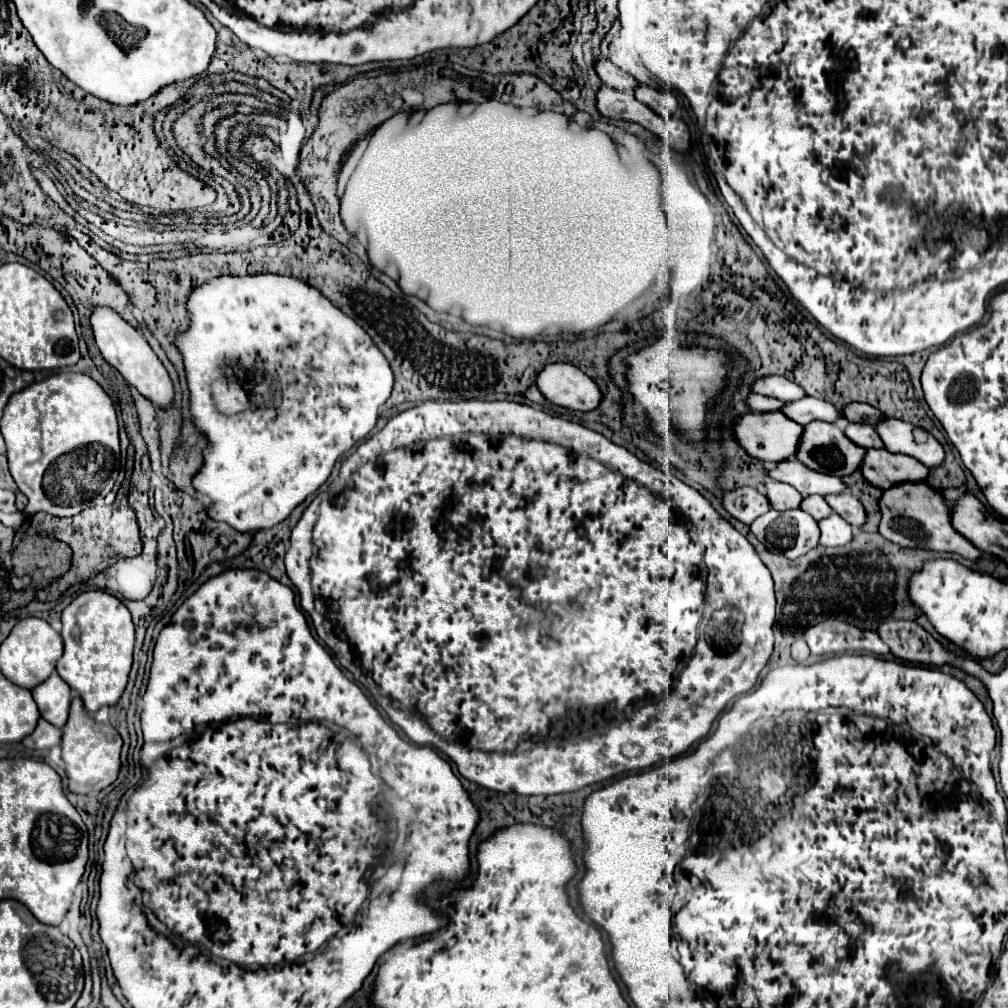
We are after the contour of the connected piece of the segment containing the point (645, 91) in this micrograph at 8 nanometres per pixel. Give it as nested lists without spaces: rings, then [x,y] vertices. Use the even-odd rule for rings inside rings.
[[[638,84],[636,88],[634,88],[634,96],[636,96],[636,100],[640,100],[640,102],[644,102],[646,106],[650,106],[652,110],[656,110],[658,114],[662,114],[662,116],[674,116],[674,112],[676,112],[676,100],[670,96],[670,94],[666,94],[666,92],[660,92],[660,90],[656,90],[656,88],[650,88],[650,86],[644,86],[644,84]]]

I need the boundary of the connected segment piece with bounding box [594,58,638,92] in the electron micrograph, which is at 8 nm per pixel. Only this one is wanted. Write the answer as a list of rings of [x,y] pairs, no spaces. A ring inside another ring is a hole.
[[[598,58],[594,68],[596,68],[596,74],[600,76],[600,80],[604,84],[608,84],[610,88],[618,88],[618,90],[628,90],[630,92],[638,84],[628,72],[624,72],[622,68],[618,68],[616,64],[612,64],[606,58]]]

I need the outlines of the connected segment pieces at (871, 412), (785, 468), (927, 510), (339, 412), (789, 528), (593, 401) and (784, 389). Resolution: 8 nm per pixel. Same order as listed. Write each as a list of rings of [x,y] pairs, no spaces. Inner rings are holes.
[[[852,402],[852,404],[844,406],[844,408],[840,410],[840,414],[842,414],[848,422],[862,422],[862,424],[870,424],[870,426],[874,426],[876,420],[882,418],[882,414],[880,414],[876,408],[872,408],[872,406],[868,406],[868,404],[858,404],[858,402]]]
[[[782,460],[776,464],[776,468],[768,470],[768,476],[794,486],[802,496],[810,496],[810,494],[836,494],[836,492],[844,492],[848,486],[842,482],[842,478],[838,476],[828,476],[816,470],[806,468],[804,464],[800,464],[798,460]]]
[[[926,482],[894,484],[892,488],[882,492],[882,496],[878,500],[878,506],[880,506],[880,512],[882,512],[878,532],[886,540],[890,540],[898,546],[906,546],[906,548],[924,546],[924,548],[934,550],[934,552],[954,552],[954,554],[960,554],[968,560],[978,560],[982,556],[982,552],[974,544],[970,544],[964,536],[960,536],[952,528],[950,506]]]
[[[260,272],[260,274],[246,274],[246,276],[216,276],[216,278],[210,278],[210,280],[206,280],[204,284],[200,284],[200,286],[196,286],[196,288],[192,288],[192,292],[190,292],[190,296],[188,296],[188,302],[186,302],[186,310],[188,310],[188,328],[184,330],[184,332],[178,332],[176,334],[176,338],[174,338],[174,346],[178,348],[178,352],[182,354],[182,362],[184,362],[184,370],[186,370],[186,380],[188,380],[188,390],[190,390],[190,416],[192,416],[192,424],[194,424],[194,428],[204,436],[204,440],[208,442],[206,446],[204,446],[204,450],[202,450],[202,466],[200,466],[200,470],[192,476],[192,486],[194,486],[194,490],[198,492],[198,494],[202,494],[202,496],[208,496],[210,500],[208,500],[208,504],[206,504],[206,514],[212,518],[212,520],[216,520],[216,522],[228,522],[228,526],[232,526],[234,530],[238,530],[238,532],[242,532],[242,534],[256,534],[256,532],[260,532],[260,530],[268,530],[268,528],[274,528],[276,524],[280,524],[282,520],[286,520],[290,514],[292,514],[292,510],[296,508],[296,506],[300,506],[310,494],[314,494],[314,492],[318,492],[318,488],[322,486],[322,484],[326,484],[326,480],[328,480],[328,476],[330,476],[330,472],[334,470],[334,466],[336,466],[336,462],[338,462],[338,458],[342,456],[342,454],[346,454],[356,442],[360,442],[360,440],[364,440],[372,430],[374,430],[374,426],[376,426],[376,422],[378,422],[378,418],[380,418],[380,406],[384,406],[386,404],[386,400],[390,398],[390,392],[392,392],[392,384],[394,384],[394,372],[392,372],[392,368],[390,368],[390,362],[386,360],[386,356],[376,348],[376,344],[372,342],[372,338],[368,336],[368,332],[360,326],[360,324],[356,324],[350,316],[346,316],[340,308],[336,308],[328,298],[324,298],[324,294],[320,292],[320,290],[316,290],[316,288],[312,288],[310,284],[306,284],[304,280],[300,280],[300,278],[296,278],[296,276],[284,276],[284,274],[270,274],[270,272]],[[256,356],[260,356],[260,360],[264,360],[264,374],[262,374],[262,368],[257,368],[256,365],[252,364],[252,360],[256,360]],[[234,373],[236,380],[219,380],[219,379],[227,379],[231,376],[229,374]],[[208,380],[216,380],[216,382],[212,382],[212,400],[210,400],[210,388],[208,388]],[[272,387],[274,389],[281,389],[279,391],[279,399],[275,401],[276,405],[270,407],[262,407],[268,406],[272,400],[274,400],[274,392],[272,392]]]
[[[772,510],[758,518],[750,528],[764,546],[792,560],[812,550],[820,536],[816,520],[802,510]]]
[[[548,364],[540,372],[536,384],[550,402],[570,410],[588,412],[598,408],[602,402],[598,384],[574,364]]]
[[[776,374],[756,378],[756,380],[750,384],[750,390],[756,392],[756,394],[764,394],[764,396],[778,398],[778,400],[782,400],[782,402],[796,400],[796,398],[804,396],[804,390],[802,390],[800,386],[796,386],[794,382],[786,380],[784,376],[776,376]]]

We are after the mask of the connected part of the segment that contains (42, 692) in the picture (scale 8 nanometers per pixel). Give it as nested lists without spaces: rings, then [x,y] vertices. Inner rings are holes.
[[[52,672],[50,678],[46,678],[32,690],[32,696],[38,704],[40,716],[50,724],[62,728],[68,718],[70,686],[56,672]]]

